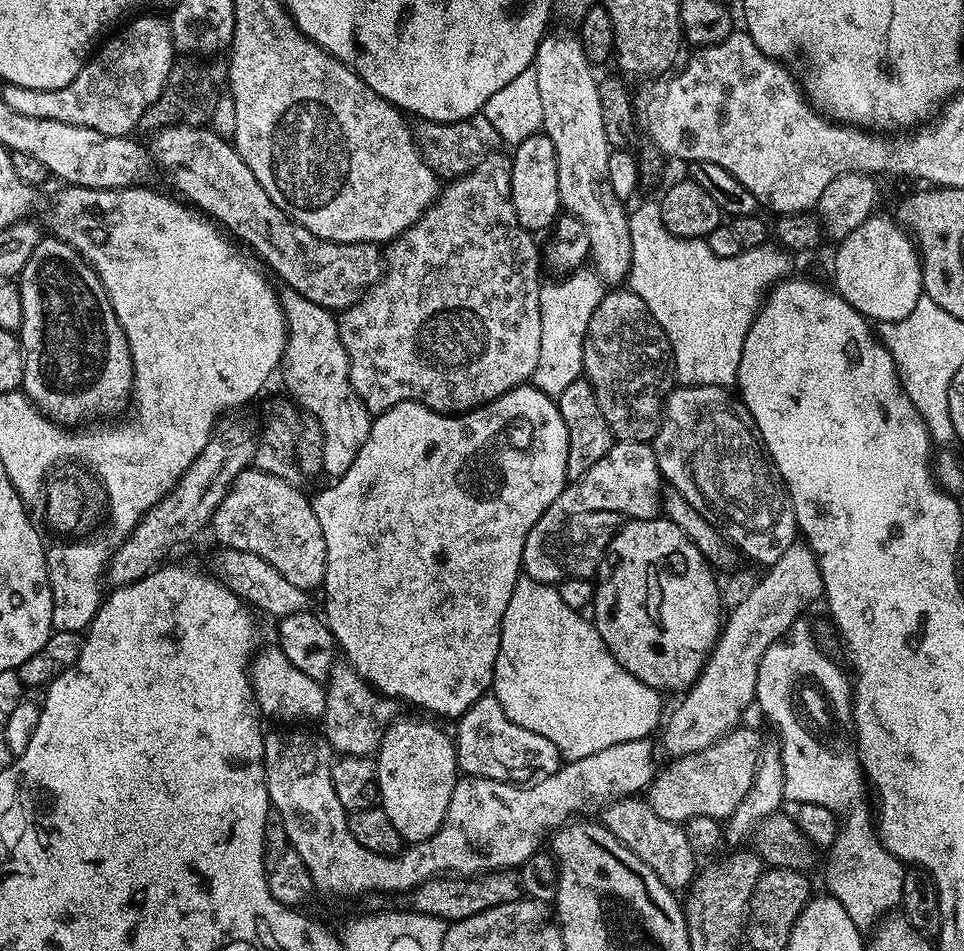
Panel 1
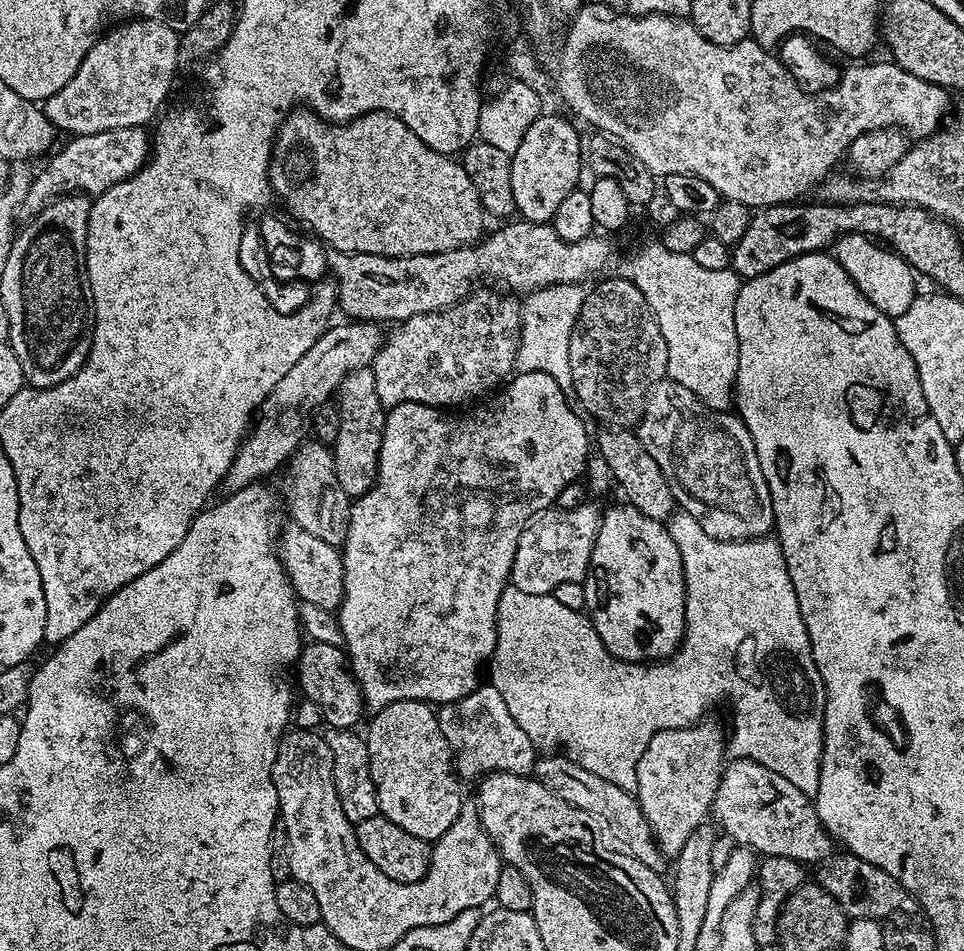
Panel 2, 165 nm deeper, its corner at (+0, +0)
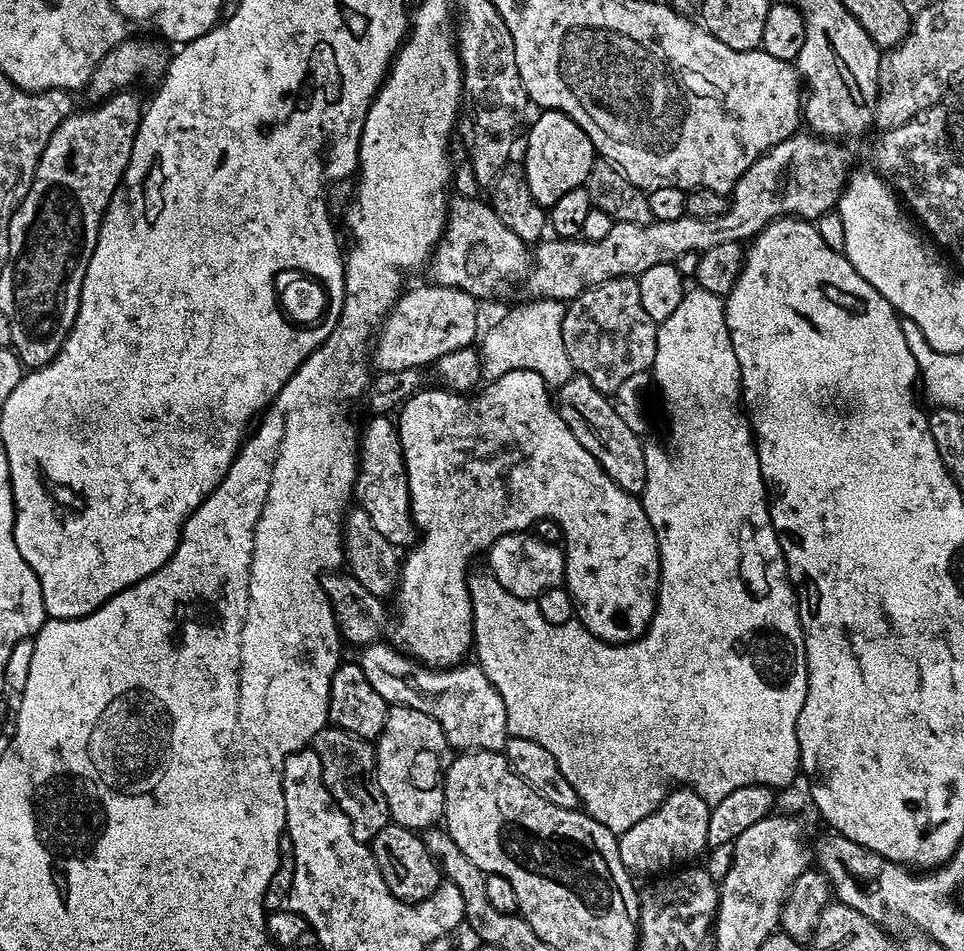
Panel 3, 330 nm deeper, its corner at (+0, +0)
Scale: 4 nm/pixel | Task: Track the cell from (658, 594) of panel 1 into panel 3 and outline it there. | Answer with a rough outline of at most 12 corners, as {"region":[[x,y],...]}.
{"region":[[534,370],[398,409],[418,539],[391,643],[474,644],[472,556],[553,520],[575,619],[650,626],[643,503]]}

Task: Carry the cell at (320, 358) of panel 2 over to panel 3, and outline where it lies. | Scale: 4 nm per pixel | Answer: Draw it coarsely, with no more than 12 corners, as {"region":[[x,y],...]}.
{"region":[[433,283],[401,293],[377,331],[379,373],[471,347],[477,297]]}

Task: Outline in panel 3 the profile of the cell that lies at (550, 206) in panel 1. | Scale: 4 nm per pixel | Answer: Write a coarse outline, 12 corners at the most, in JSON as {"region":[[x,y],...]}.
{"region":[[565,112],[528,132],[526,186],[547,210],[587,185],[598,153]]}

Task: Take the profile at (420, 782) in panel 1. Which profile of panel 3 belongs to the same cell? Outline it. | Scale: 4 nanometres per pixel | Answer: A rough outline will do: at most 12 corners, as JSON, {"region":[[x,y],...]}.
{"region":[[392,706],[374,747],[391,823],[439,825],[442,726]]}

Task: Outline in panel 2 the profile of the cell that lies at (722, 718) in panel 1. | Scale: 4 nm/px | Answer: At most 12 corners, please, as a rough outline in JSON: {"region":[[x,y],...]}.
{"region":[[726,732],[650,738],[634,795],[665,857],[709,819]]}

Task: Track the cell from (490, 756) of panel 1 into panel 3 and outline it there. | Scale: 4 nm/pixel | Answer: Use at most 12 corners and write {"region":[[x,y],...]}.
{"region":[[388,642],[360,669],[430,714],[457,753],[503,753],[506,706],[479,663],[422,667]]}

